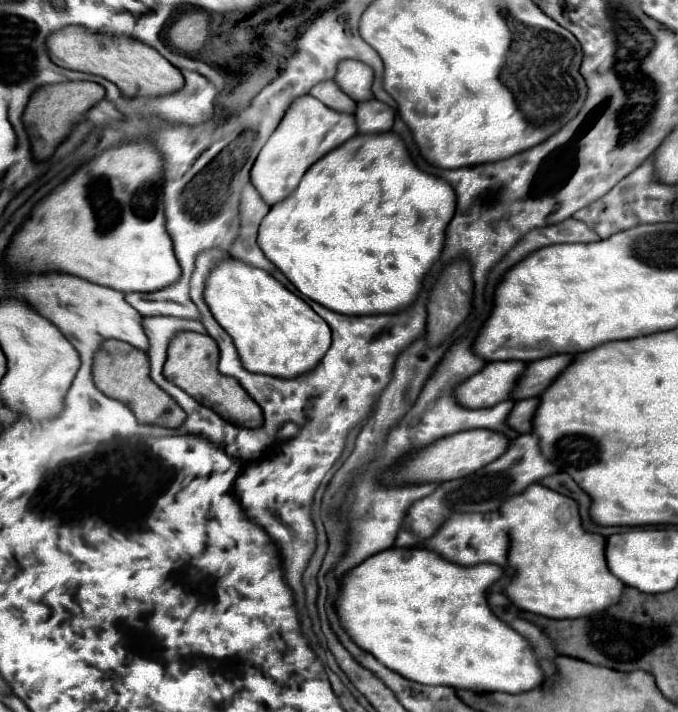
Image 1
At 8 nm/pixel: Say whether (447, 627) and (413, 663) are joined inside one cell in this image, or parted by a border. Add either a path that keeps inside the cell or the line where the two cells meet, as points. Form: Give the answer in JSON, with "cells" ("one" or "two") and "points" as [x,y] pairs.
{"cells":"one","points":[[443,647],[414,665]]}

